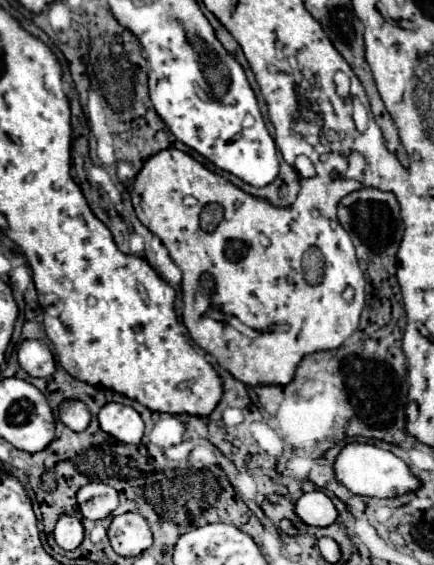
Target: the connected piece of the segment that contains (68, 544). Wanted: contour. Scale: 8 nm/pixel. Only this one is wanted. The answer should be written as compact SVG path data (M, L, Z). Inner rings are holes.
M63 515L59 521L57 521L57 527L53 531L55 535L55 541L61 549L77 549L85 537L85 529L81 525L81 521L77 517L71 517L71 515Z

